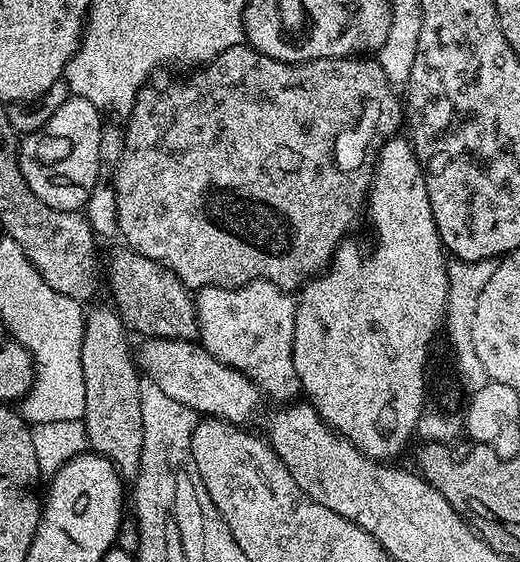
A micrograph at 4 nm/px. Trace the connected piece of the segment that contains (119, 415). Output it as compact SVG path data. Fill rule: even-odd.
M112 307L97 308L84 317L81 368L85 378L83 423L88 447L114 463L124 479L131 480L139 472L144 432L140 404L142 379L127 337L126 326Z

